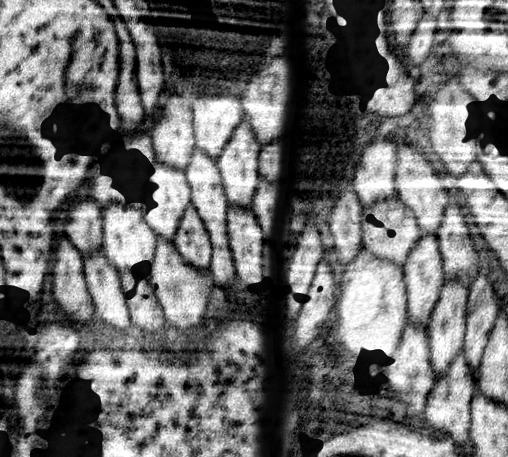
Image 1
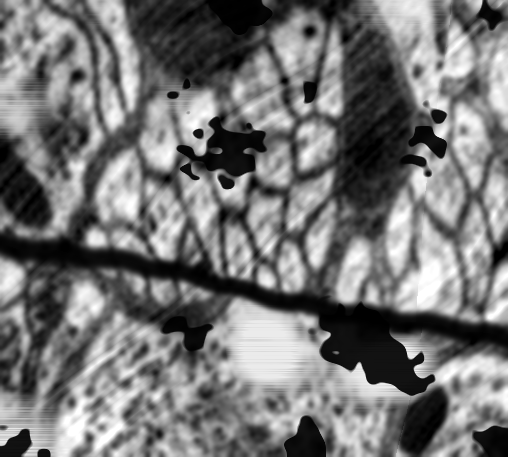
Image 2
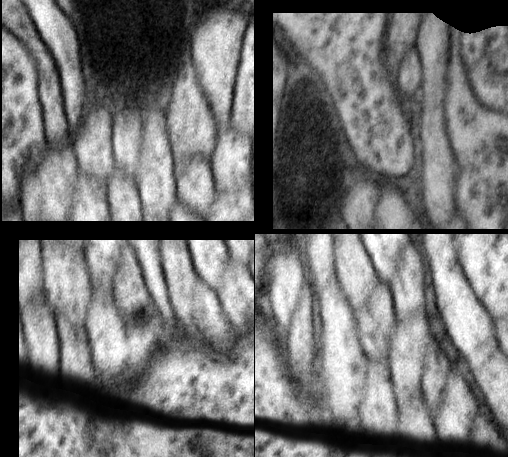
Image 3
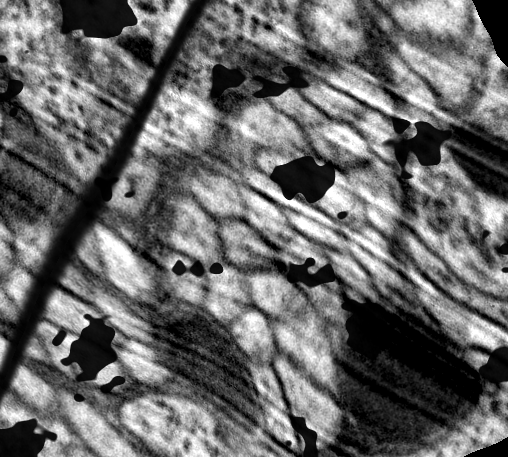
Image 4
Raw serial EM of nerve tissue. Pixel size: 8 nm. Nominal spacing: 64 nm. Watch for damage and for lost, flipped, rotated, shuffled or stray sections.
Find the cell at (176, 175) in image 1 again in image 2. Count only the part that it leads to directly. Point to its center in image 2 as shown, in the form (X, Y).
(165, 217)

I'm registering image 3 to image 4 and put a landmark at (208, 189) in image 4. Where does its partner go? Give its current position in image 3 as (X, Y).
(205, 310)

